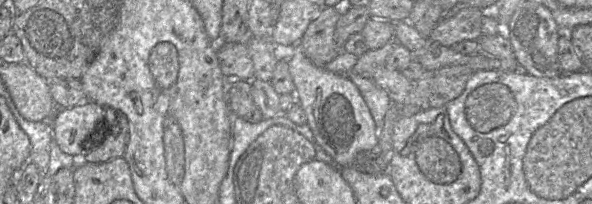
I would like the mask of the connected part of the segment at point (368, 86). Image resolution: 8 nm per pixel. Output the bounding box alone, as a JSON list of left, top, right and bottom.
[347,72,392,131]

